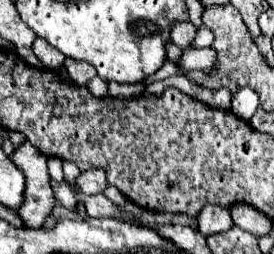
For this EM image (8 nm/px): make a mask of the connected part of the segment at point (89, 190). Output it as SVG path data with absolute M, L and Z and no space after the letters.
M90 169L84 171L78 179L76 185L82 189L82 193L86 195L98 195L104 193L104 189L108 187L108 179L106 179L106 171L102 169Z

